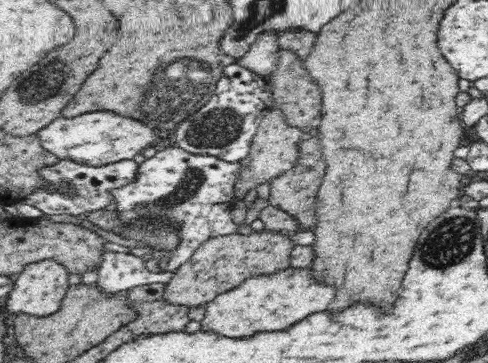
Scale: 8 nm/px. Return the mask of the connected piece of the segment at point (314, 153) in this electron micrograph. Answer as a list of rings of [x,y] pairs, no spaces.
[[[317,139],[301,141],[301,143],[298,143],[298,147],[301,155],[299,155],[297,166],[271,181],[268,201],[271,206],[285,211],[285,214],[289,214],[291,218],[295,219],[299,223],[299,227],[309,229],[309,227],[313,227],[317,223],[317,219],[313,215],[313,203],[315,203],[317,187],[321,185],[321,179],[325,175],[325,161],[323,161],[323,155],[319,153]]]

